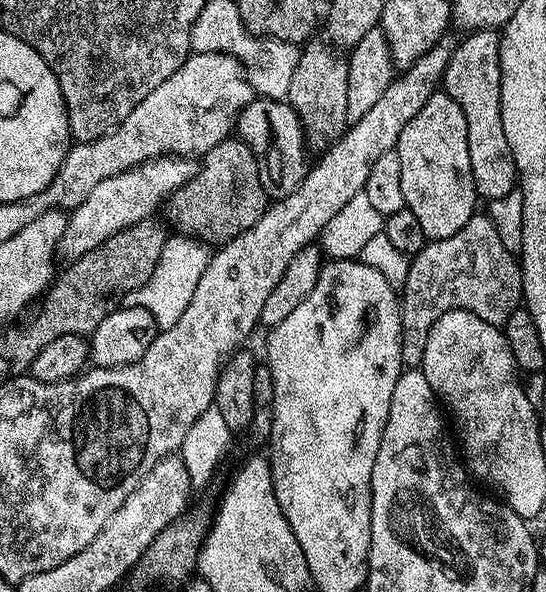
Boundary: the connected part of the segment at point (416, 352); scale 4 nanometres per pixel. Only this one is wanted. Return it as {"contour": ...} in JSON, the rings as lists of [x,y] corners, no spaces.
{"contour":[[[476,212],[453,236],[436,242],[428,241],[421,253],[411,258],[411,267],[401,287],[401,309],[403,311],[403,331],[401,332],[401,360],[404,367],[419,368],[425,356],[425,340],[429,340],[429,328],[437,324],[441,316],[450,310],[468,310],[473,316],[481,316],[489,324],[502,328],[509,316],[520,309],[523,302],[523,268],[520,259],[510,254],[497,236],[497,228],[486,213]]]}

